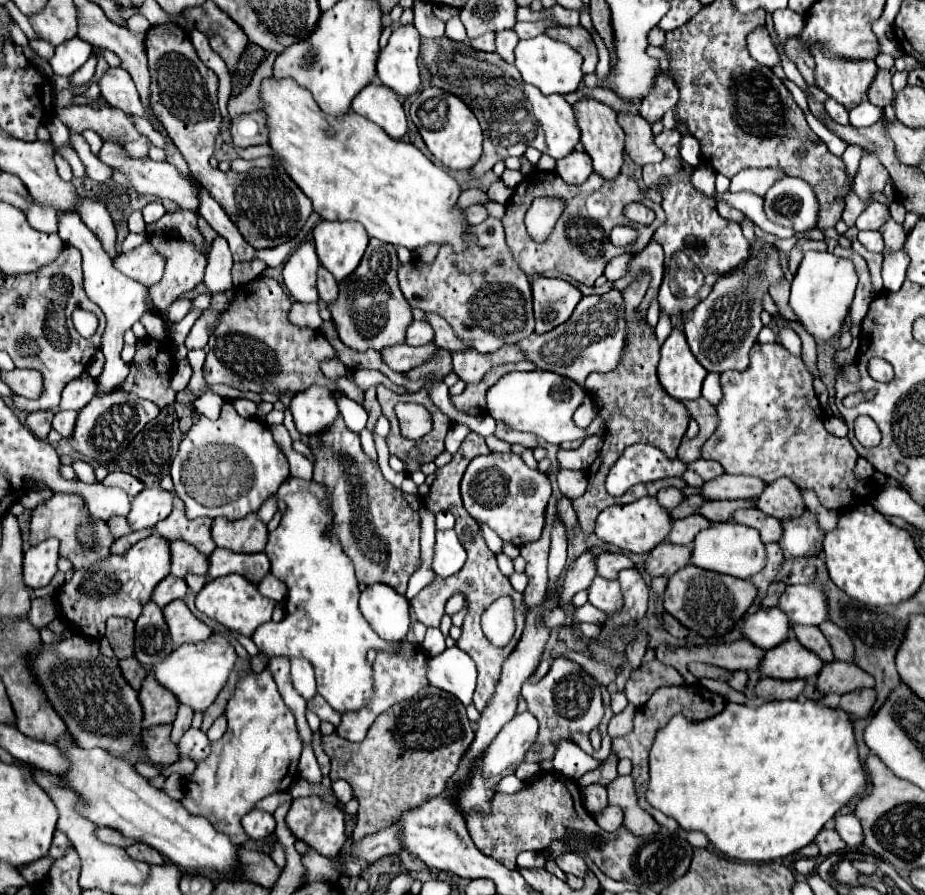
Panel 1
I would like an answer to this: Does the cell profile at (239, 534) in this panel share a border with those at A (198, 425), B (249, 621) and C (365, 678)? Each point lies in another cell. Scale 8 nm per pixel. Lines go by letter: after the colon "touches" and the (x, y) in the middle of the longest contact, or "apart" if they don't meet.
A: touches (235, 519)
B: apart
C: touches (266, 542)

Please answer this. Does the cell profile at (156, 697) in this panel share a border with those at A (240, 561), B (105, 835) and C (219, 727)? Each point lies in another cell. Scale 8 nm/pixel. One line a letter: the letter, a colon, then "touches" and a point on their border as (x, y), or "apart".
A: apart
B: apart
C: apart

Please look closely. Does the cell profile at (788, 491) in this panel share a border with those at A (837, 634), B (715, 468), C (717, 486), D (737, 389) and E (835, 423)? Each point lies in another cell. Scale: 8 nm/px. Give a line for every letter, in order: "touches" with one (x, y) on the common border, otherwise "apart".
A: apart
B: apart
C: touches (762, 492)
D: touches (787, 478)
E: apart

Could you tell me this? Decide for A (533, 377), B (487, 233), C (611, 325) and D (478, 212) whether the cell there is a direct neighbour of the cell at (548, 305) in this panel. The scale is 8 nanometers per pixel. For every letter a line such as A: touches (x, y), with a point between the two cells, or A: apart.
A: apart
B: touches (532, 305)
C: touches (562, 322)
D: apart

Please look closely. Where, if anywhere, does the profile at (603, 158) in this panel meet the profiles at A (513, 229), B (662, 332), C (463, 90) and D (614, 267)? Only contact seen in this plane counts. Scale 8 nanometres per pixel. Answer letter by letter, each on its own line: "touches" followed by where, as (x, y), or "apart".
A: touches (606, 178)
B: apart
C: touches (576, 123)
D: apart

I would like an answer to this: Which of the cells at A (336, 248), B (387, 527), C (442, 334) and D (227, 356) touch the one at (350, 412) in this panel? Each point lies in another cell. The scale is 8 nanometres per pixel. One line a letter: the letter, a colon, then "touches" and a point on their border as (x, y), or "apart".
A: apart
B: touches (347, 425)
C: apart
D: touches (347, 395)

